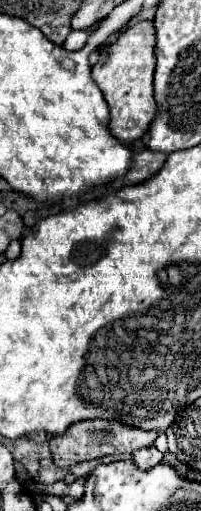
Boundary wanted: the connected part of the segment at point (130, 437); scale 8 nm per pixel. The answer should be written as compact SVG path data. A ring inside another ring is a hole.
M85 420L85 422L77 422L73 426L69 426L69 430L63 436L53 436L49 440L49 448L51 448L51 456L53 462L59 468L67 468L79 460L91 460L91 458L99 458L105 454L115 454L115 452L135 452L139 448L151 446L155 442L157 434L155 432L145 432L133 426L125 426L119 424L115 420Z

